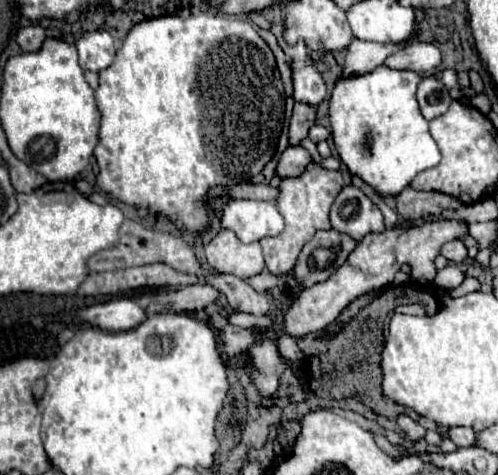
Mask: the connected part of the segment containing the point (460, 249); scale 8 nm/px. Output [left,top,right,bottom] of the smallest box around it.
[441,240,467,264]

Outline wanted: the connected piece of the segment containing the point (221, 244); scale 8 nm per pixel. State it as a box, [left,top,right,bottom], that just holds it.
[205,230,265,278]

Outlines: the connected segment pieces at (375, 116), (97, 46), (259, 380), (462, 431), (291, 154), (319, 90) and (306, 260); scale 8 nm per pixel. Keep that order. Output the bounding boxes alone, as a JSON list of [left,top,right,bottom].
[[329,66,441,196],[77,30,115,72],[249,340,287,406],[449,428,477,446],[277,146,311,178],[271,24,327,106],[293,230,359,288]]

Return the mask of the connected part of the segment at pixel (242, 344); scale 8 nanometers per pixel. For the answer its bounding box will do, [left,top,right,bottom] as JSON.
[221,324,255,356]

